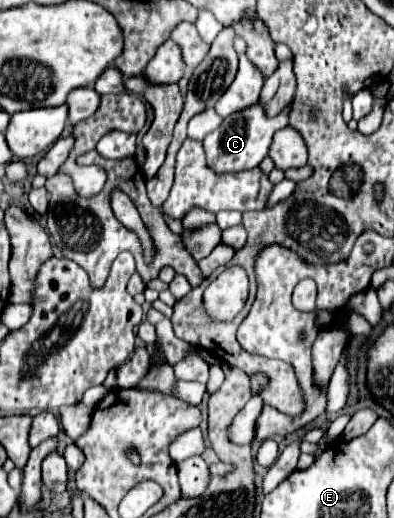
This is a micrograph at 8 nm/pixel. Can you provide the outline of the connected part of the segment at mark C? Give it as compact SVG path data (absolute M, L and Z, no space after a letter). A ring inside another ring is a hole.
M257 104L257 106L251 106L249 110L227 116L223 120L223 124L213 134L209 134L203 142L207 166L217 174L229 174L229 172L257 168L261 164L261 160L269 154L273 134L287 126L287 112L289 112L289 108L281 116L267 118L263 114L263 108Z

